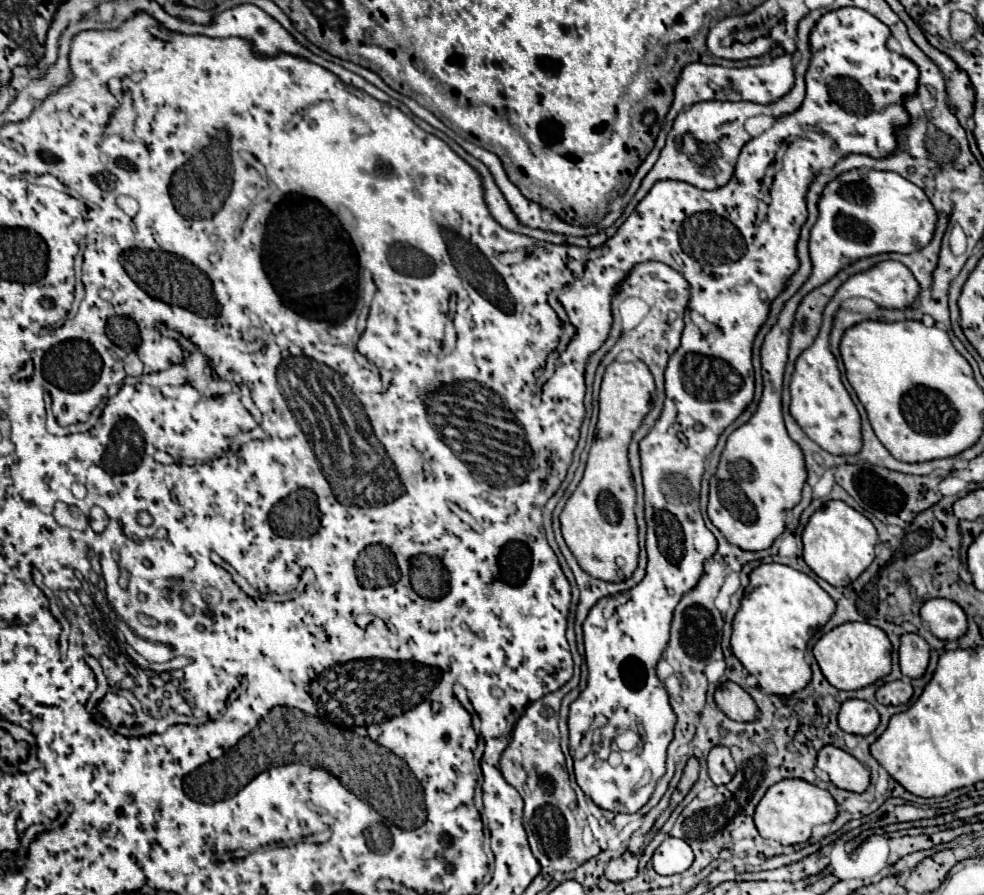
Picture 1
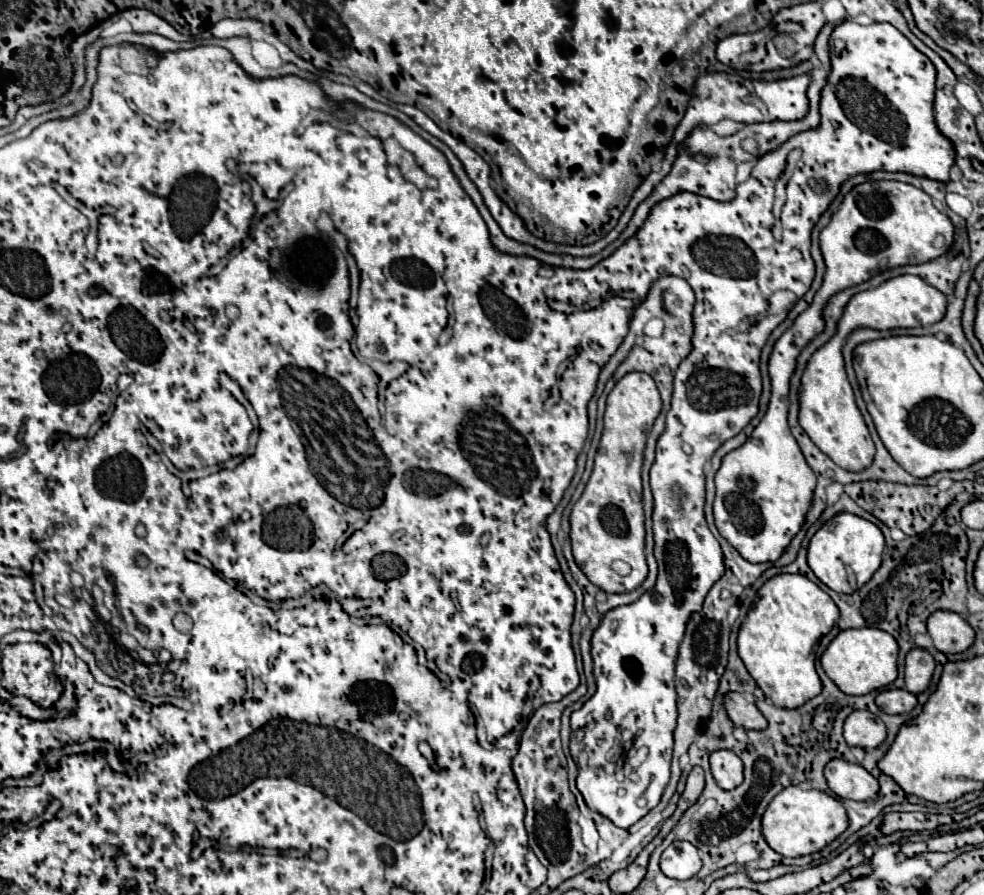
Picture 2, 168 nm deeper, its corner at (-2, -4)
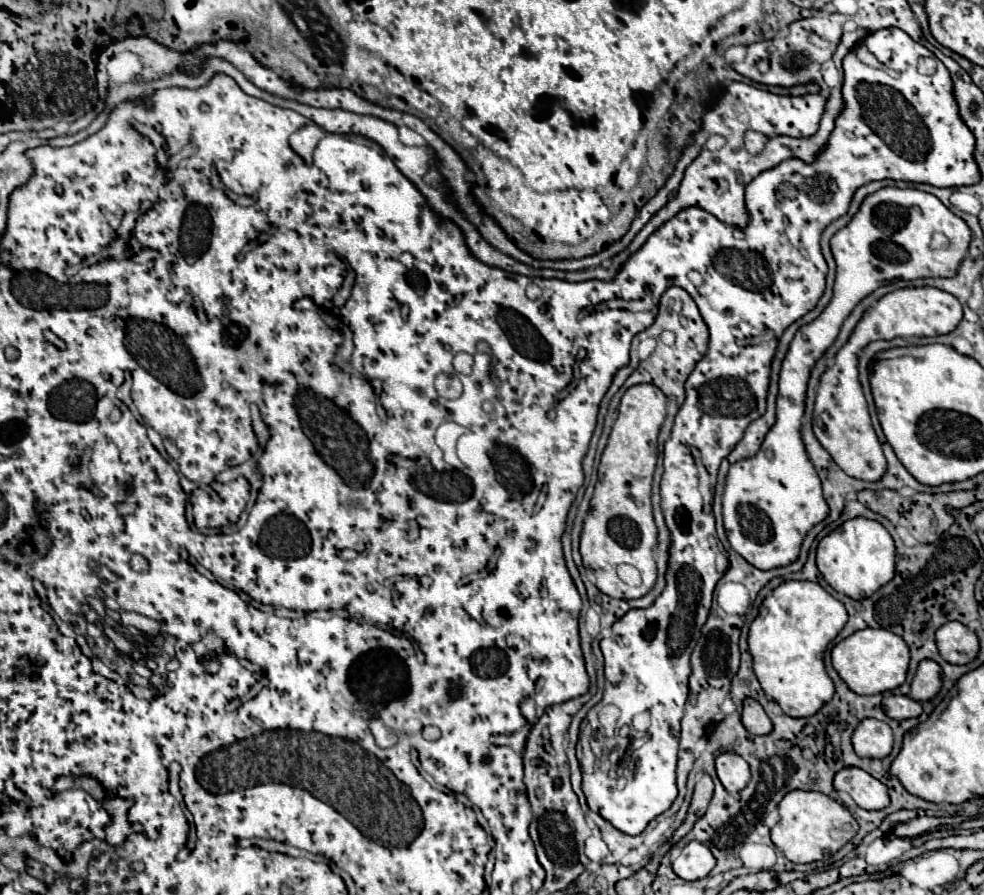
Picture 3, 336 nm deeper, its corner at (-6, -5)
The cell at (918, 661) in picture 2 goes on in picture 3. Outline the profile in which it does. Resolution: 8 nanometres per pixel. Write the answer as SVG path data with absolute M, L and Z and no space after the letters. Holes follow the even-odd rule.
M924 659L918 669L916 675L912 679L912 691L910 697L916 701L926 701L932 699L942 687L942 669L936 661Z

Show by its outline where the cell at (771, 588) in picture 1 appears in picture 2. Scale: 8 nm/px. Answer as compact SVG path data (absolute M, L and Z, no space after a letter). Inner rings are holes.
M800 574L770 578L756 596L740 634L738 654L758 688L780 708L798 708L818 696L822 682L814 668L812 648L838 620L838 606L812 580Z

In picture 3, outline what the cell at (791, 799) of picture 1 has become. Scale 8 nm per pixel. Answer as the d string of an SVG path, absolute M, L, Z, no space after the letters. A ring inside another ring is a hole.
M790 791L780 801L778 811L780 821L770 829L772 843L792 863L820 861L844 847L858 831L858 823L850 815L850 811L842 803L818 791Z

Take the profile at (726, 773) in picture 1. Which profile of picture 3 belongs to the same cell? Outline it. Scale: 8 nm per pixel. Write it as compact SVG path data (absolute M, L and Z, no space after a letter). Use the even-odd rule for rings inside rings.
M722 753L716 757L716 773L728 791L742 791L750 781L748 763L738 753Z

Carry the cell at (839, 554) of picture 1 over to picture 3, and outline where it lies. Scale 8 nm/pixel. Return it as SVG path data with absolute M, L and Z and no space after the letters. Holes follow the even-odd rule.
M864 517L844 521L838 529L828 533L816 549L816 565L826 583L852 599L870 597L876 589L886 585L894 577L894 539L878 523Z

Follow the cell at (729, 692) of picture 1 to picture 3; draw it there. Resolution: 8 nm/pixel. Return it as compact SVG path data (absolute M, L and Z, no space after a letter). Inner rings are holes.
M744 699L742 723L754 735L766 735L766 733L772 731L772 721L768 719L762 705L758 701L754 701L754 699Z

